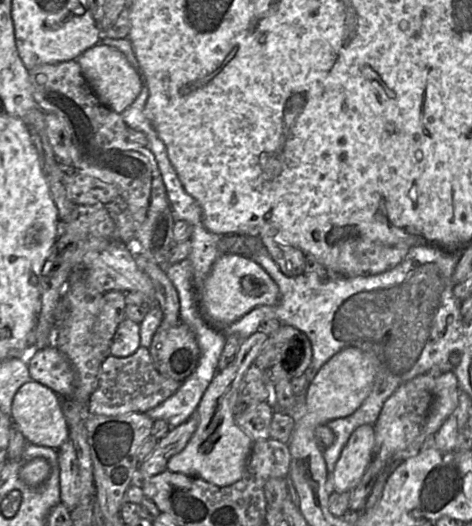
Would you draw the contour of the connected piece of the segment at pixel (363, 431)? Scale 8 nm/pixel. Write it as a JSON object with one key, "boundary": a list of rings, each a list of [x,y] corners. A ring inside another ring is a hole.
{"boundary":[[[374,425],[359,426],[350,435],[330,474],[331,492],[351,492],[363,477],[375,443]]]}

